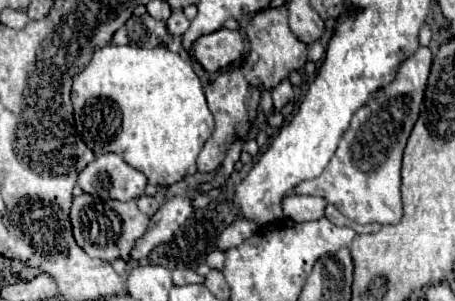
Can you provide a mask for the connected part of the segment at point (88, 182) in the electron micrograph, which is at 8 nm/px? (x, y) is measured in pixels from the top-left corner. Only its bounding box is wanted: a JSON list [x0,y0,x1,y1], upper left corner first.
[77,153,147,201]

